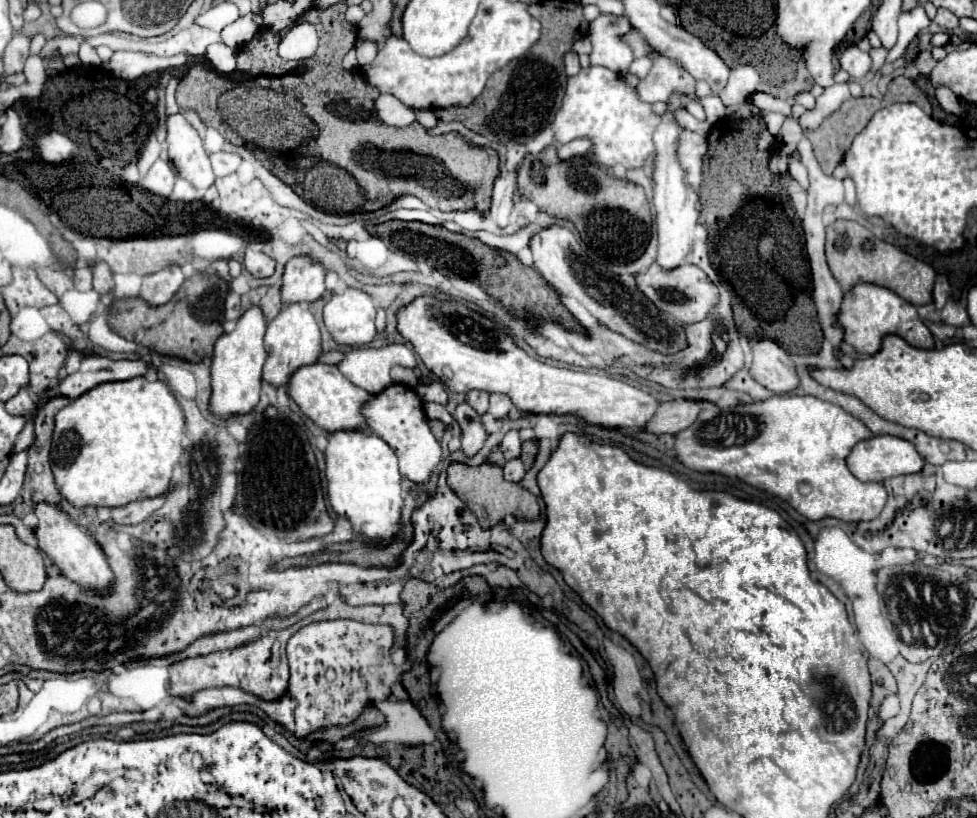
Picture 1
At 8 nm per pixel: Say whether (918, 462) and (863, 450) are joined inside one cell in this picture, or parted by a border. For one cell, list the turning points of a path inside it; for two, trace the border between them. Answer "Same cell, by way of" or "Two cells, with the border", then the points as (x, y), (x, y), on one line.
Same cell, by way of (907, 465)

